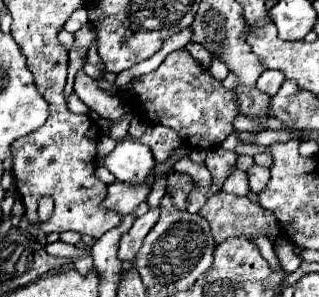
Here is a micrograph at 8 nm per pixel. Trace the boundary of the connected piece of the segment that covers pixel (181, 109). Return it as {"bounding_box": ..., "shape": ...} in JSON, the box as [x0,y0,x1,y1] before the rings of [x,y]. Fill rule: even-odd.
{"bounding_box":[133,49,237,147],"shape":[[[185,49],[169,53],[153,73],[143,75],[139,81],[133,81],[133,93],[135,101],[141,105],[143,115],[151,123],[171,127],[183,141],[189,143],[189,147],[219,147],[233,131],[231,123],[237,117],[233,93],[219,81],[215,81],[211,73],[201,71],[199,65],[189,57],[189,53],[185,53]]]}

